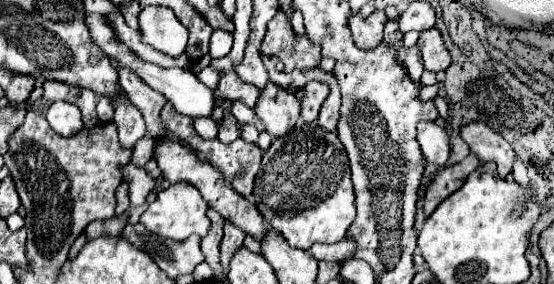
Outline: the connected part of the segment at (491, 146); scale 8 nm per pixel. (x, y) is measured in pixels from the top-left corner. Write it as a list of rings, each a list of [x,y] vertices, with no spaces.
[[[472,121],[460,127],[460,135],[470,145],[470,151],[480,161],[496,161],[498,173],[502,173],[502,177],[510,175],[512,161],[514,161],[514,149],[494,129],[490,129],[488,125],[480,121]]]

